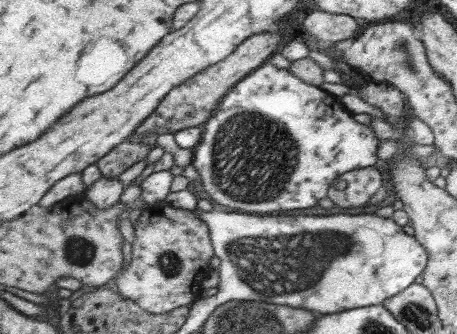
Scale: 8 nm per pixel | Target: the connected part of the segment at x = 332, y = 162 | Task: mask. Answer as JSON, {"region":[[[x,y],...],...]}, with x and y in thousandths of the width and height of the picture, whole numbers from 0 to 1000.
{"region":[[[589,186],[558,210],[540,237],[521,246],[479,308],[477,329],[468,335],[451,368],[444,371],[446,401],[438,428],[427,440],[422,497],[438,524],[438,539],[446,572],[455,578],[466,608],[475,620],[499,629],[536,629],[536,638],[556,638],[567,644],[606,641],[606,629],[648,629],[650,635],[681,635],[685,623],[718,614],[716,587],[724,554],[735,533],[790,503],[821,497],[829,485],[827,449],[834,419],[827,398],[805,371],[790,371],[772,359],[772,341],[764,338],[746,308],[740,287],[729,287],[711,275],[698,257],[672,251],[665,240],[641,225],[624,204],[611,204]]]}

